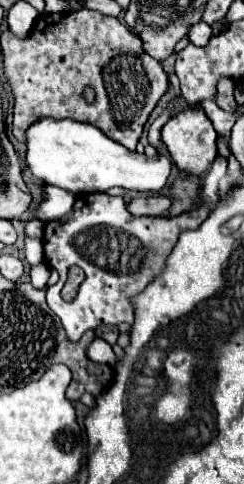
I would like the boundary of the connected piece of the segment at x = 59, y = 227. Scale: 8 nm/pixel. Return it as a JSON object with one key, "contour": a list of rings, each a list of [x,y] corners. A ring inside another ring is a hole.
{"contour":[[[217,157],[209,173],[201,179],[199,205],[183,211],[177,217],[133,217],[127,211],[123,197],[83,193],[77,195],[77,203],[69,215],[45,225],[45,261],[59,273],[59,281],[53,287],[47,287],[47,303],[61,319],[69,341],[79,341],[87,329],[133,321],[131,299],[163,271],[165,259],[173,251],[181,231],[197,229],[209,217],[211,209],[219,203],[219,181],[225,177],[225,173],[227,159]],[[71,265],[79,265],[85,271],[85,283],[81,285],[81,297],[67,303],[59,293],[67,281],[67,269]]]}

